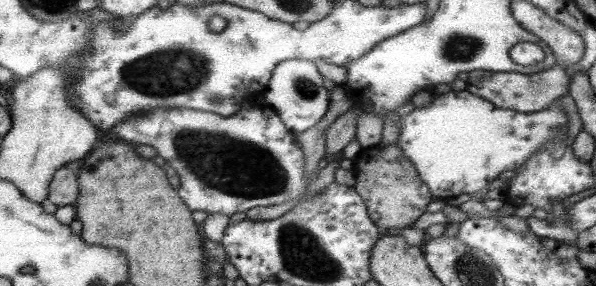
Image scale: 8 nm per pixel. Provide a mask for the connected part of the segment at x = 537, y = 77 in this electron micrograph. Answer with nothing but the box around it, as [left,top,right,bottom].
[465,66,571,113]

